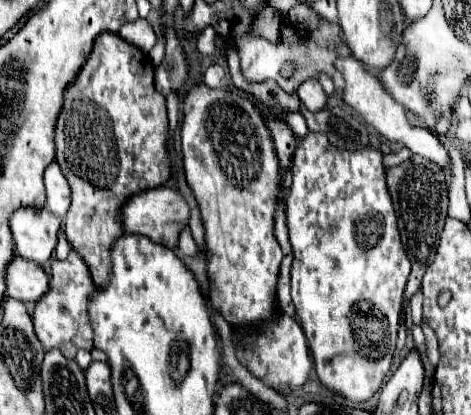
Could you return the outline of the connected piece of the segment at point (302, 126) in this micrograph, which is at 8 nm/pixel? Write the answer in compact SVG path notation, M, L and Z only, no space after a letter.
M297 111L297 113L291 113L291 115L287 115L287 121L289 121L289 125L291 125L291 129L299 135L299 137L305 137L307 133L309 133L309 129L307 129L307 123L305 123L305 117Z

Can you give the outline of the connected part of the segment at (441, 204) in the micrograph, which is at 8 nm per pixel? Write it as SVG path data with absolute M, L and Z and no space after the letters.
M411 155L405 163L387 169L387 189L391 193L395 213L399 219L397 223L399 223L401 241L411 261L411 273L403 293L403 309L401 309L401 321L403 321L405 305L409 297L419 291L421 277L431 265L431 259L435 259L435 247L439 245L439 235L447 219L447 183L445 183L445 175L439 175L439 165L435 165L425 157Z

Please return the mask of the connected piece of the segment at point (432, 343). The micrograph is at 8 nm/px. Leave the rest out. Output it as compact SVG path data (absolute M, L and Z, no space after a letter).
M424 321L422 323L422 329L425 333L428 357L434 371L441 357L441 354L439 353L437 337L435 332Z

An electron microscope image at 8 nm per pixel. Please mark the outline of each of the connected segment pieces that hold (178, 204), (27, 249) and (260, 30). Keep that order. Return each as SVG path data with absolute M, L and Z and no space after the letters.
M163 185L131 197L129 203L123 207L123 223L125 223L125 233L145 235L153 243L161 243L171 251L179 251L179 235L189 223L189 205L177 187L173 189Z
M47 207L19 209L11 219L15 253L35 263L49 261L61 233L61 225L63 219Z
M273 7L262 11L255 19L251 32L276 43L280 39L281 16Z

